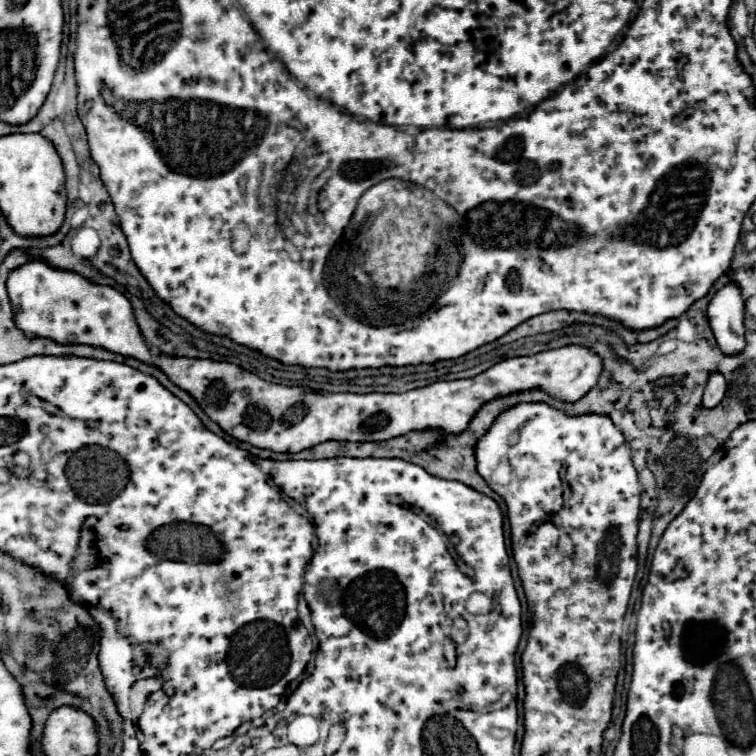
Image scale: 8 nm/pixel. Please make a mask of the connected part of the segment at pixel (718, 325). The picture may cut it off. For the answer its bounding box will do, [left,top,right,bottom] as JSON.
[708,283,744,355]

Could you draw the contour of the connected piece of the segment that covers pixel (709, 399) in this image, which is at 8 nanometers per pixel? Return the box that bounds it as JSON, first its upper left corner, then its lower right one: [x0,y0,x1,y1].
[702,373,726,407]

